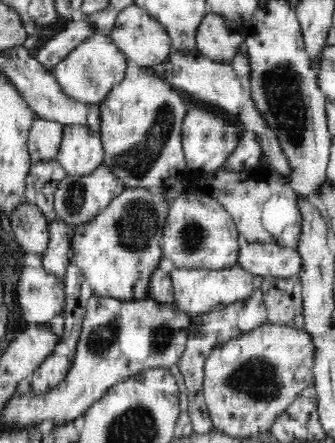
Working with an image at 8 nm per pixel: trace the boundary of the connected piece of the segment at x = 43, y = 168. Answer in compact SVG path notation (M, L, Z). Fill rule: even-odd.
M52 159L49 161L39 161L31 164L31 170L25 178L25 196L26 202L37 205L41 213L45 215L47 222L53 222L56 219L54 194L59 188L65 176L66 171L61 164Z

